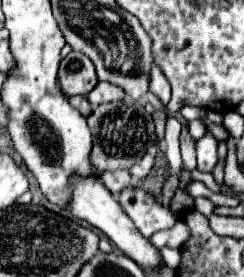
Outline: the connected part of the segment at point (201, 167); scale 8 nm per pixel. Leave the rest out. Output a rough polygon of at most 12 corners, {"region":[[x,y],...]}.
{"region":[[206,133],[196,141],[198,171],[210,173],[218,163],[216,139]]}

